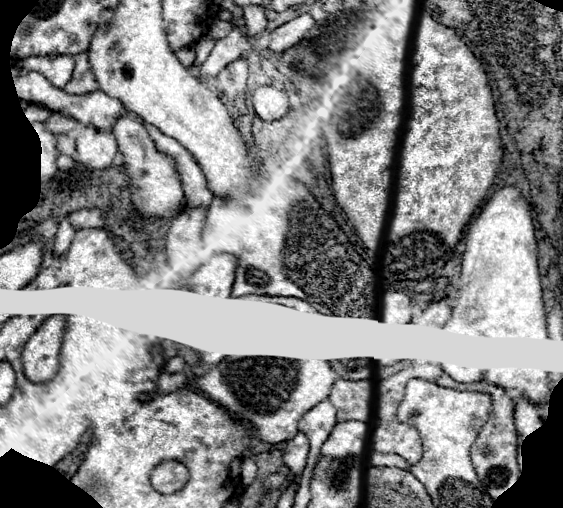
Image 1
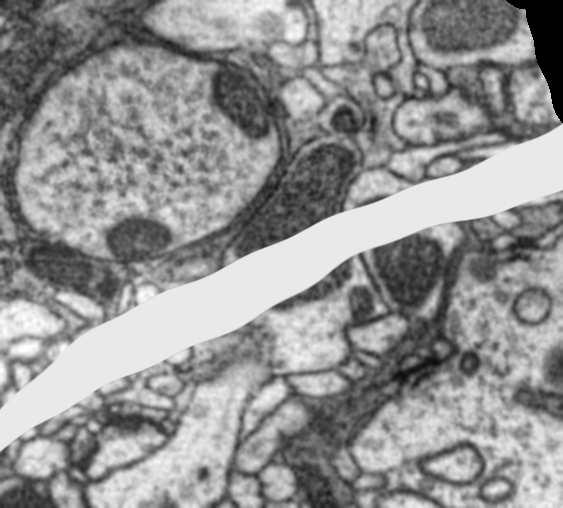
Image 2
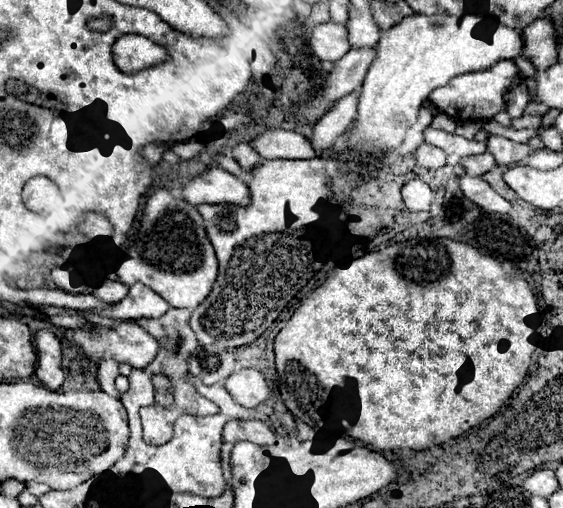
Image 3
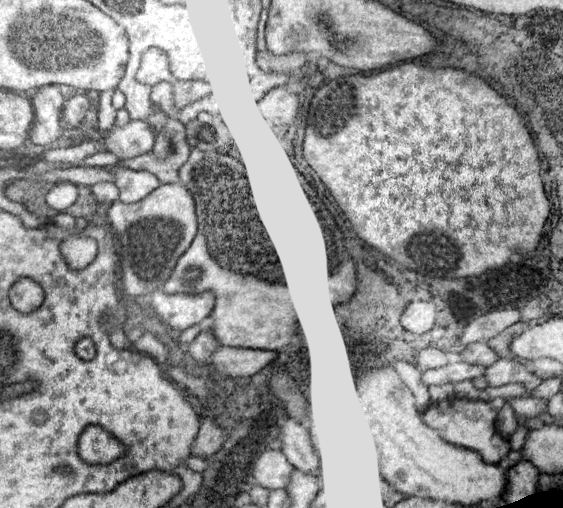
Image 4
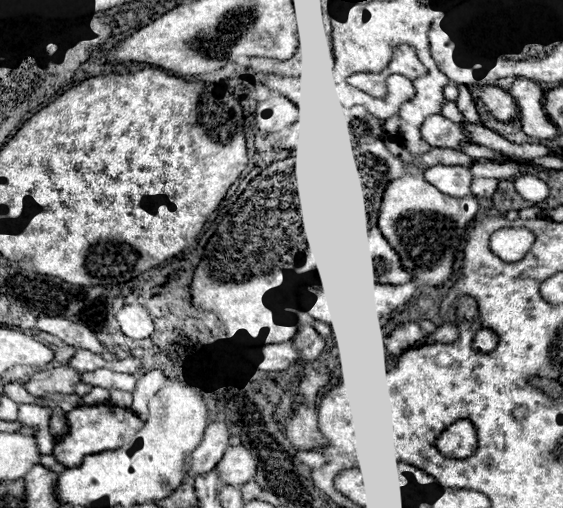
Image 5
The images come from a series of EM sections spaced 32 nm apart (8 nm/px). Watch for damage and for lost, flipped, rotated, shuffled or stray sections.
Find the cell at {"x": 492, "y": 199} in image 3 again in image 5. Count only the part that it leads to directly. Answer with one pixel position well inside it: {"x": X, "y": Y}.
{"x": 73, "y": 334}

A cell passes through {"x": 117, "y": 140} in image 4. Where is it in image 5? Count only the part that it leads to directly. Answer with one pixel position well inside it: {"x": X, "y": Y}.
{"x": 440, "y": 132}

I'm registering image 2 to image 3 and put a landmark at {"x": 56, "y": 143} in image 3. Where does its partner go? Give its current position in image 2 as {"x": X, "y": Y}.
{"x": 521, "y": 358}

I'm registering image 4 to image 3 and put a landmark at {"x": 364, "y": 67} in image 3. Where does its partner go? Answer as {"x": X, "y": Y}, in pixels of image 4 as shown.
{"x": 306, "y": 449}

